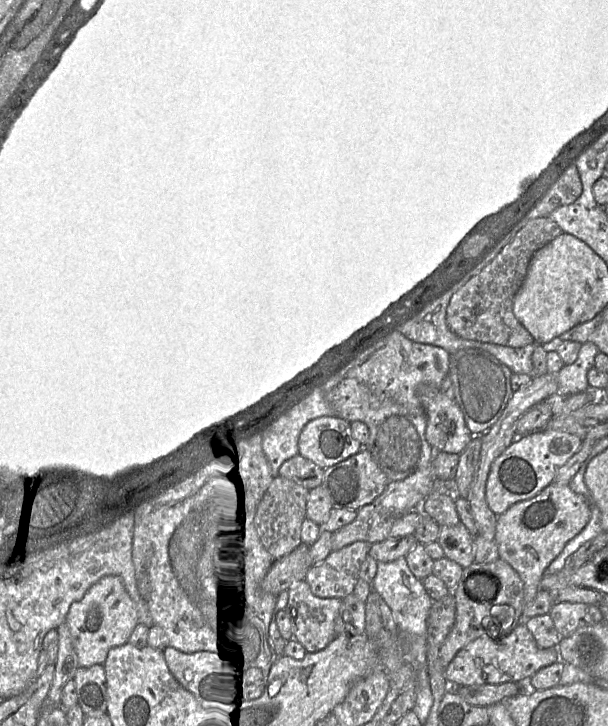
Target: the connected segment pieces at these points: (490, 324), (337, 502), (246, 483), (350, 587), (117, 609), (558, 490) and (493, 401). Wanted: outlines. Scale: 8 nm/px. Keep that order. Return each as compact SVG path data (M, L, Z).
M549 217L528 221L478 274L452 295L446 314L450 330L464 339L513 348L534 343L533 336L513 313L514 297L525 280L534 254L562 233Z
M364 447L355 455L350 456L324 471L322 484L329 491L335 508L359 510L372 503L385 490L389 480L375 462L370 452Z
M321 388L316 389L304 401L278 419L263 433L258 433L249 437L227 453L220 456L218 459L205 466L192 477L170 488L160 496L153 498L148 502L141 503L134 508L135 524L132 559L135 568L137 586L140 595L148 604L153 623L162 627L165 631L169 641L168 646L172 646L184 653L194 653L199 651L213 652L229 661L241 672L241 674L246 668L254 668L259 673L259 680L262 681L267 679L272 664L281 655L278 655L274 651L269 641L268 629L276 602L276 596L262 591L260 584L273 563L273 558L256 540L256 508L273 480L277 476L280 476L279 469L282 464L299 453L299 437L303 428L310 421L318 417L336 416L336 412L331 408L325 398L326 393L329 390L330 389L323 391Z
M356 541L340 550L332 551L325 560L311 566L304 580L312 593L320 598L341 600L352 594L370 546L367 542Z
M105 576L92 585L81 600L72 603L66 622L79 666L90 667L96 664L103 665L112 648L129 641L138 624L138 612L122 579L118 576Z
M553 482L535 497L513 504L497 517L495 543L499 558L507 562L523 581L525 606L541 590L541 579L552 561L588 524L591 509L592 503L575 493L570 485Z
M466 348L450 355L448 378L453 385L454 400L473 436L486 433L502 415L514 392L511 387L512 374L508 366L481 349Z

